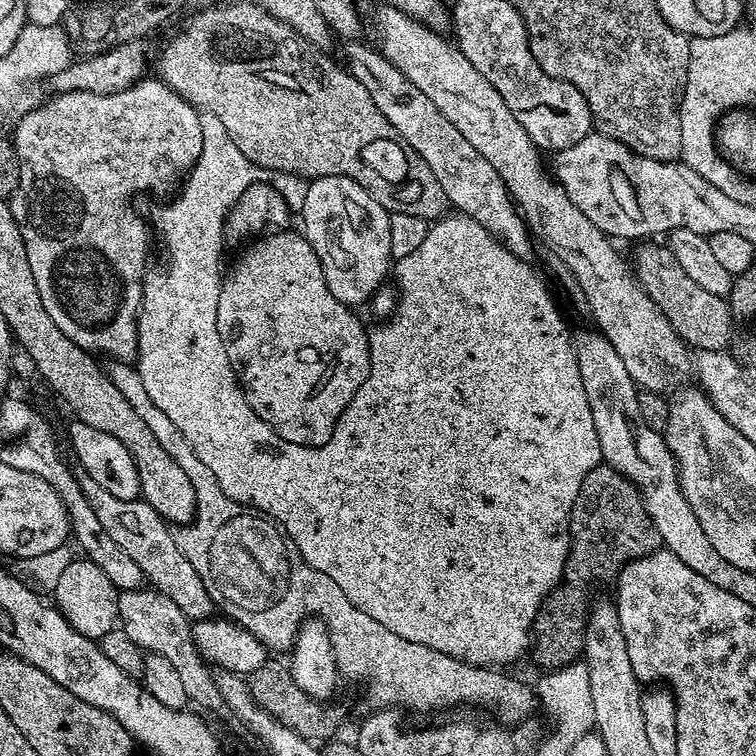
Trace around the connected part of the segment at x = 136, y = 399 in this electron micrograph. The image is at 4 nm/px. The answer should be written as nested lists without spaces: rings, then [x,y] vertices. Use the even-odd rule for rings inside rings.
[[[116,362],[107,369],[108,376],[122,390],[122,398],[134,406],[134,410],[142,417],[142,422],[150,426],[154,438],[182,466],[182,471],[190,478],[194,485],[194,498],[196,499],[196,516],[191,524],[186,524],[175,529],[176,545],[178,550],[198,570],[198,578],[202,578],[202,586],[206,586],[206,594],[210,597],[217,609],[224,608],[223,615],[229,620],[235,620],[250,634],[254,634],[263,642],[269,653],[287,653],[291,649],[292,642],[296,638],[296,632],[301,624],[309,618],[321,620],[326,626],[330,636],[330,646],[334,652],[336,671],[341,677],[344,676],[352,684],[364,684],[364,696],[376,710],[405,710],[409,708],[412,712],[440,712],[443,708],[456,708],[459,704],[473,704],[476,708],[489,708],[497,712],[499,719],[504,722],[524,722],[535,708],[538,708],[538,699],[535,691],[528,688],[520,680],[507,676],[507,671],[497,670],[495,667],[479,668],[476,664],[467,664],[458,658],[450,658],[430,646],[422,646],[418,642],[406,642],[406,638],[398,638],[391,630],[386,630],[382,622],[370,618],[370,614],[362,614],[346,598],[346,593],[334,583],[330,574],[322,574],[322,570],[314,570],[302,558],[298,546],[282,531],[281,525],[257,512],[255,508],[240,504],[234,498],[230,498],[218,486],[218,478],[214,478],[212,471],[192,453],[190,442],[182,438],[182,430],[150,402],[150,394],[146,394],[146,386],[142,386],[142,378],[139,371],[131,363]]]

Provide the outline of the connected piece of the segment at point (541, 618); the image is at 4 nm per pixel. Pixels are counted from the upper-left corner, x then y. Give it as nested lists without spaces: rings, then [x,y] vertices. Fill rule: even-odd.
[[[603,462],[582,478],[582,488],[578,490],[578,498],[574,498],[572,513],[568,516],[568,539],[570,547],[563,582],[557,584],[556,589],[544,599],[534,625],[534,652],[536,648],[536,660],[544,670],[561,668],[583,653],[584,625],[590,609],[588,588],[584,584],[592,584],[595,580],[611,581],[625,564],[661,547],[660,535],[654,522],[650,522],[650,514],[646,514],[640,491],[622,474],[618,474],[618,470]]]

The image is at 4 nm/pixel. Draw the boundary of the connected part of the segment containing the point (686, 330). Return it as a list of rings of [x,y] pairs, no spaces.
[[[644,242],[637,248],[634,275],[654,306],[662,310],[666,322],[670,322],[670,326],[674,326],[684,343],[693,349],[725,351],[734,340],[732,311],[728,308],[727,299],[718,294],[710,294],[707,290],[702,290],[702,286],[696,285],[687,276],[686,270],[678,266],[678,258],[674,258],[667,245]]]

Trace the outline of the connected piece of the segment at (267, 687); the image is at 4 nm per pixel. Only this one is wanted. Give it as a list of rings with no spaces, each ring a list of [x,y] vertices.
[[[269,658],[265,660],[258,670],[247,677],[248,689],[258,706],[269,712],[282,726],[288,726],[294,730],[294,734],[302,734],[302,738],[313,742],[324,742],[337,735],[336,727],[340,724],[344,712],[335,708],[335,703],[315,700],[306,694],[306,690],[300,689],[298,682],[294,682],[291,667],[287,663],[279,664],[279,659]]]

